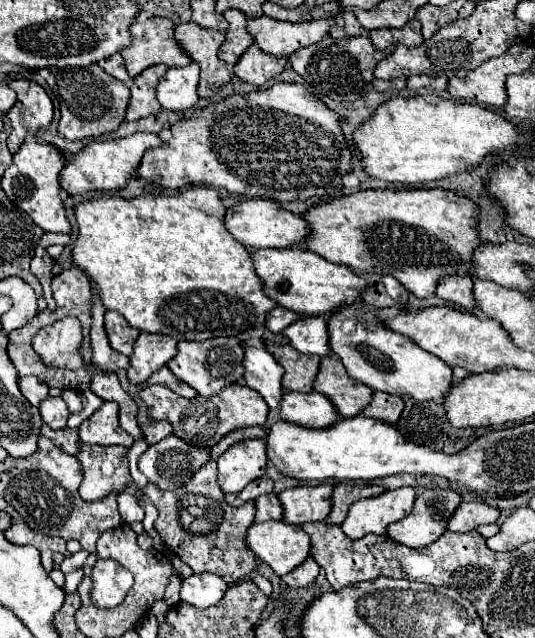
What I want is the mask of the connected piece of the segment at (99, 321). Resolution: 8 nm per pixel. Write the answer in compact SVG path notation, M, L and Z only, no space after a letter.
M94 290L94 316L92 316L92 330L90 330L90 342L92 342L92 350L94 350L94 356L92 356L92 364L96 368L100 368L104 374L106 372L116 372L120 368L128 368L130 366L130 360L122 354L116 354L110 344L108 344L108 336L104 332L104 306L102 302L98 300L98 290Z

